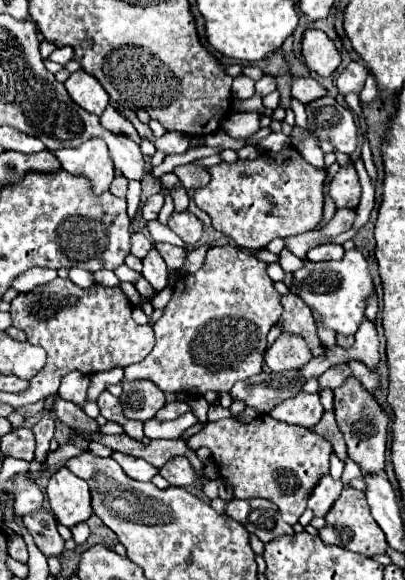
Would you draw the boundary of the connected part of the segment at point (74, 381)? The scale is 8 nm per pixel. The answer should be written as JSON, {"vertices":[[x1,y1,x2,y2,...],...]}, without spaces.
{"vertices":[[70,372,62,384,60,384,60,398,76,404,78,408,84,408,84,412,90,416,90,412,94,412,94,402,88,400,88,384,90,384,90,376,84,376,82,372]]}

